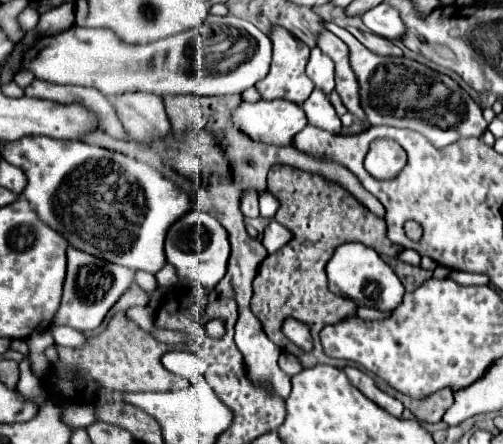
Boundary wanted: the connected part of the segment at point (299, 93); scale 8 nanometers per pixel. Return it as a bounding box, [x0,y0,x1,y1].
[256,26,314,104]

